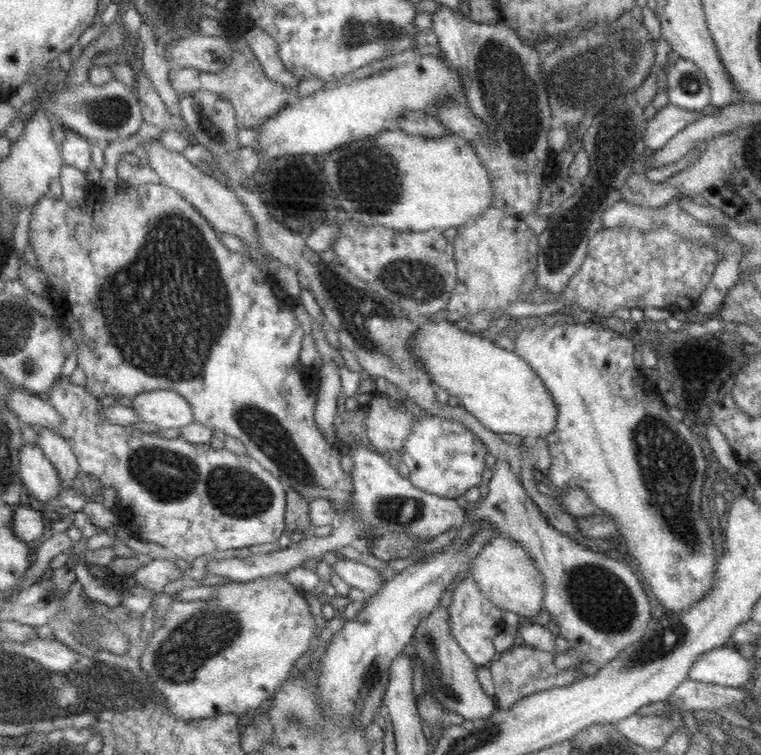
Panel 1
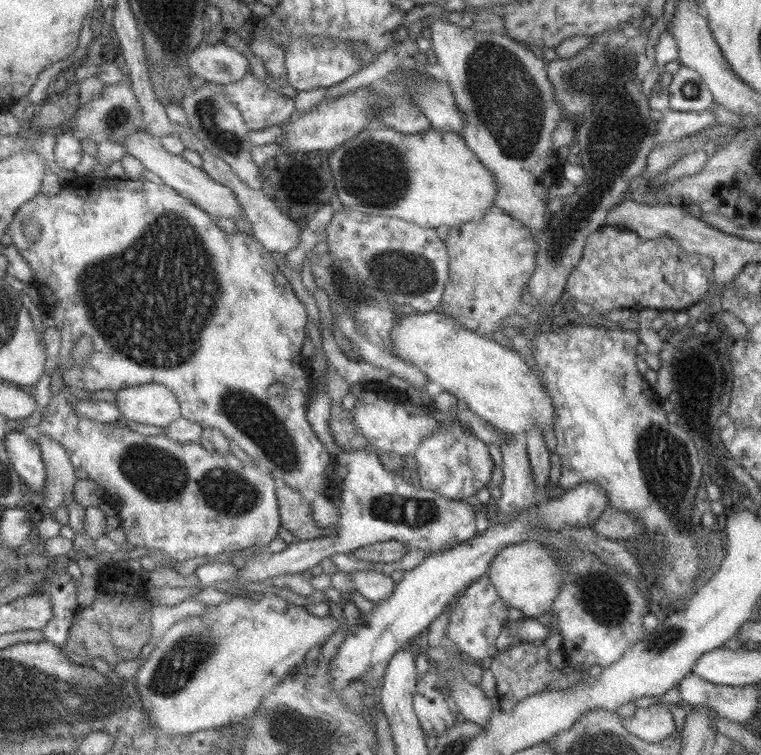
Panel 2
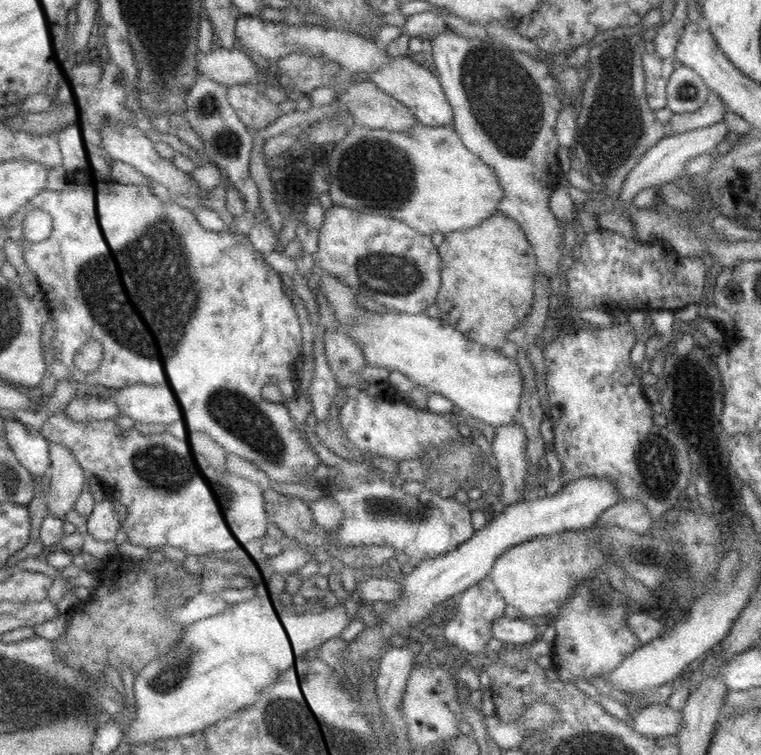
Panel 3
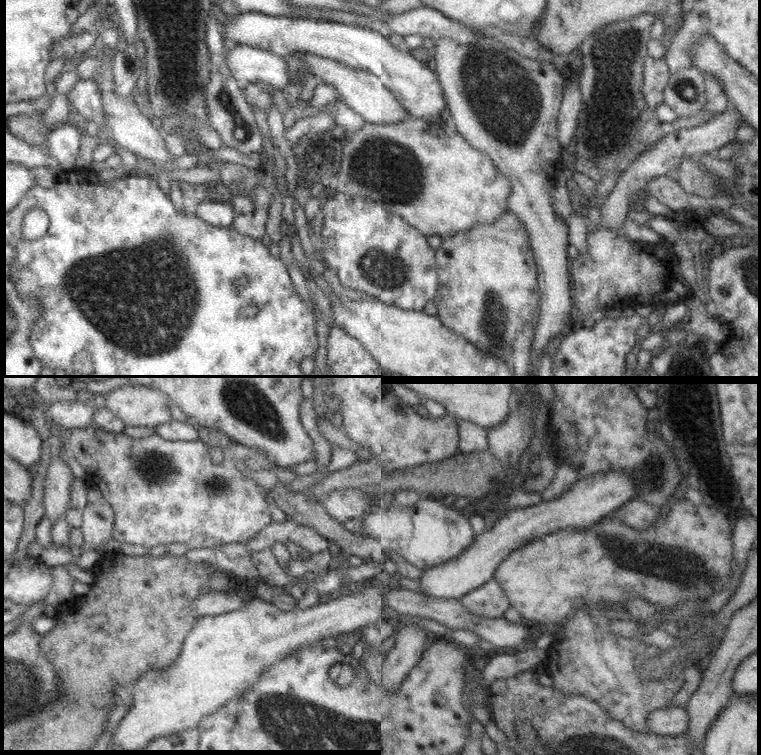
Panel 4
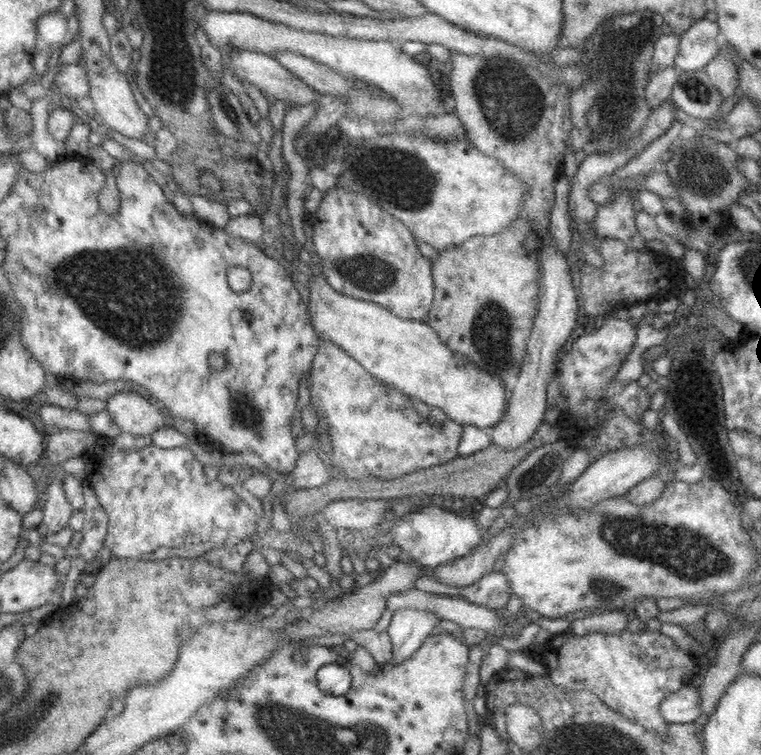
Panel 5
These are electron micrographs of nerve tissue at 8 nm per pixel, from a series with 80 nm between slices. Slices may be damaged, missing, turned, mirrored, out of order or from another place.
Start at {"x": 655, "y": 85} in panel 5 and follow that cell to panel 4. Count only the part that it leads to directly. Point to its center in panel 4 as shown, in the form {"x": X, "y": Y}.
{"x": 656, "y": 75}

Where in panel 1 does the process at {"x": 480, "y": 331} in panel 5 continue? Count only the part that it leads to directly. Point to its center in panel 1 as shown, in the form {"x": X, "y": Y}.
{"x": 492, "y": 258}

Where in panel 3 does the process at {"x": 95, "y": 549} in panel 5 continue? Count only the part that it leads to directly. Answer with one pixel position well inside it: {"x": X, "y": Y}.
{"x": 104, "y": 524}

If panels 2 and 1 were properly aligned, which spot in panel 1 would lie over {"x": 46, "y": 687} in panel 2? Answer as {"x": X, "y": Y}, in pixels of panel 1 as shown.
{"x": 39, "y": 677}

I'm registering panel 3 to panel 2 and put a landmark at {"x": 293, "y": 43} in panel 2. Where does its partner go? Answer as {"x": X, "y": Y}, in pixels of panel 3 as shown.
{"x": 289, "y": 44}

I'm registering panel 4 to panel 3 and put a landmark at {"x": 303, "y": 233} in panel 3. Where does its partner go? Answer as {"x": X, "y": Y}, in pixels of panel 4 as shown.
{"x": 314, "y": 228}

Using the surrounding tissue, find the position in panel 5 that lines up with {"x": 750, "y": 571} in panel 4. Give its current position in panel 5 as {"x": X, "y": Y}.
{"x": 752, "y": 556}

